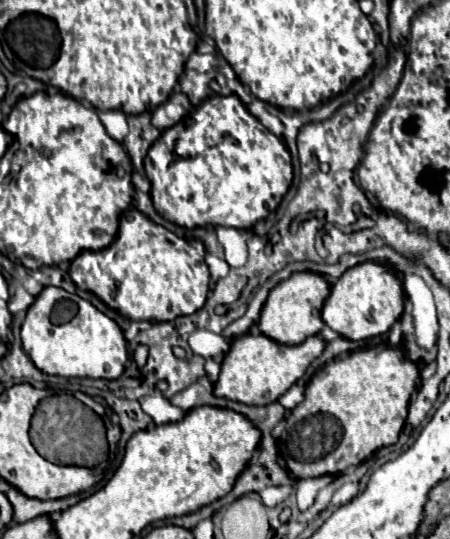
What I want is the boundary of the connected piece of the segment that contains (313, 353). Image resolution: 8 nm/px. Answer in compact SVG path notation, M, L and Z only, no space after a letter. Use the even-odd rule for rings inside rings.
M264 334L240 336L232 342L228 358L222 362L220 376L214 384L214 392L220 398L236 400L248 406L268 406L276 402L298 378L304 376L306 368L322 354L324 342L318 336L310 336L298 346L284 346L270 340Z

